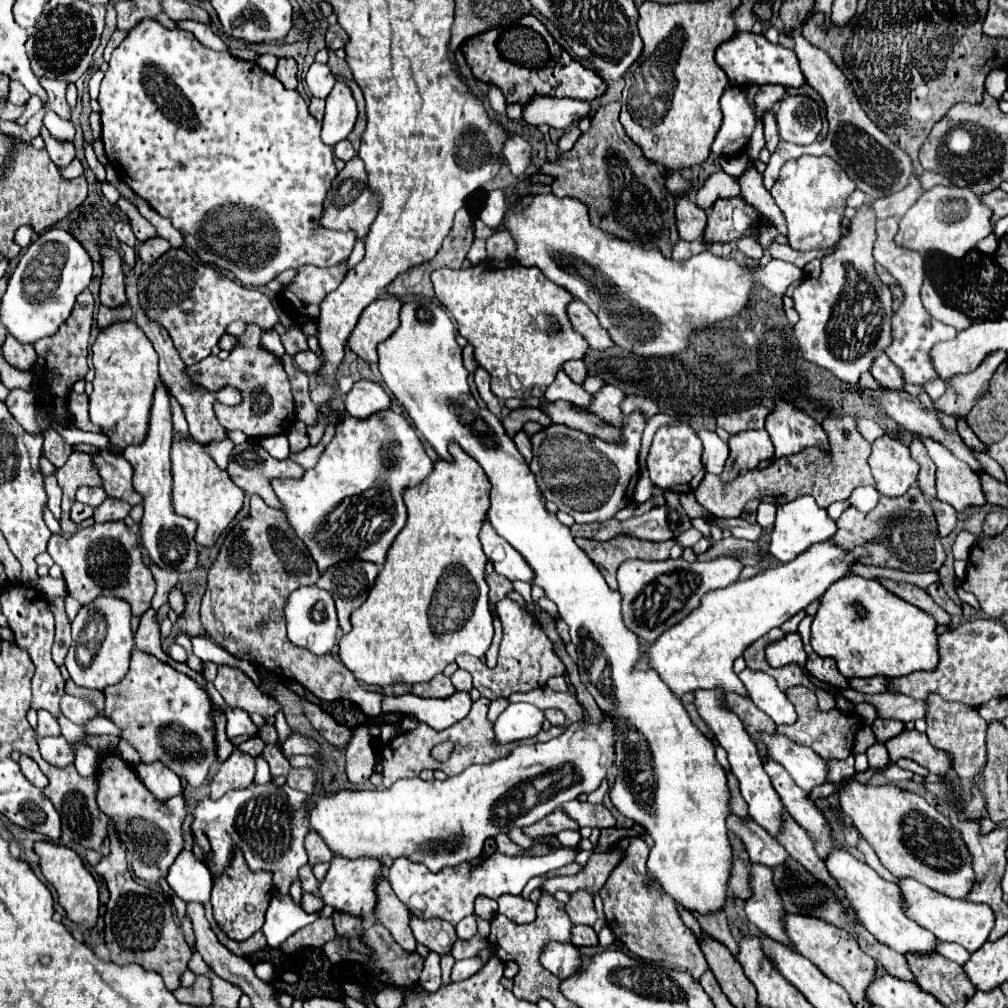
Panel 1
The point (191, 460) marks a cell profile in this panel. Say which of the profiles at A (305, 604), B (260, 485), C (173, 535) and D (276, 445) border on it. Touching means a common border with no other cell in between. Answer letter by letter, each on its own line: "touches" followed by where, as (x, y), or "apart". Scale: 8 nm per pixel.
A: apart
B: touches (234, 482)
C: touches (171, 500)
D: apart

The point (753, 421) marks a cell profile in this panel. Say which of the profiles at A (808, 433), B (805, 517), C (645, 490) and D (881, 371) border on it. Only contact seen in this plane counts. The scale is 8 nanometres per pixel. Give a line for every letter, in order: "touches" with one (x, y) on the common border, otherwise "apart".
A: touches (765, 419)
B: apart
C: apart
D: apart

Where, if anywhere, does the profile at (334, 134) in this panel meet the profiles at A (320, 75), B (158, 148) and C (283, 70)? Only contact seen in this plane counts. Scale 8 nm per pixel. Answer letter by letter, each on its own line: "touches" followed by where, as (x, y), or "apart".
A: touches (331, 90)
B: touches (322, 139)
C: apart

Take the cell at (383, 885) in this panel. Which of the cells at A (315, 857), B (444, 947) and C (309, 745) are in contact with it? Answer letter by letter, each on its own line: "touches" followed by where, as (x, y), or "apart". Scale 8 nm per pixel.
A: apart
B: touches (411, 929)
C: apart

